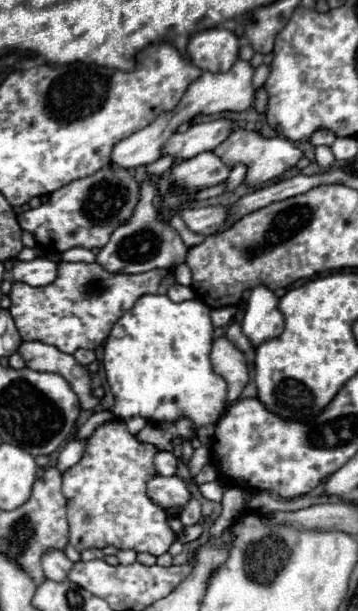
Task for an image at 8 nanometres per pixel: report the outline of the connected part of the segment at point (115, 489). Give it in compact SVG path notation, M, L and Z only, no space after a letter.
M113 419L95 429L95 433L85 439L85 453L81 461L63 473L63 495L67 497L67 521L69 521L69 543L77 549L103 549L113 545L117 549L133 549L137 553L151 553L155 557L169 551L171 543L177 541L175 531L169 527L169 515L151 503L147 497L147 479L157 475L155 455L157 449L151 443L139 441L125 425L123 419Z

